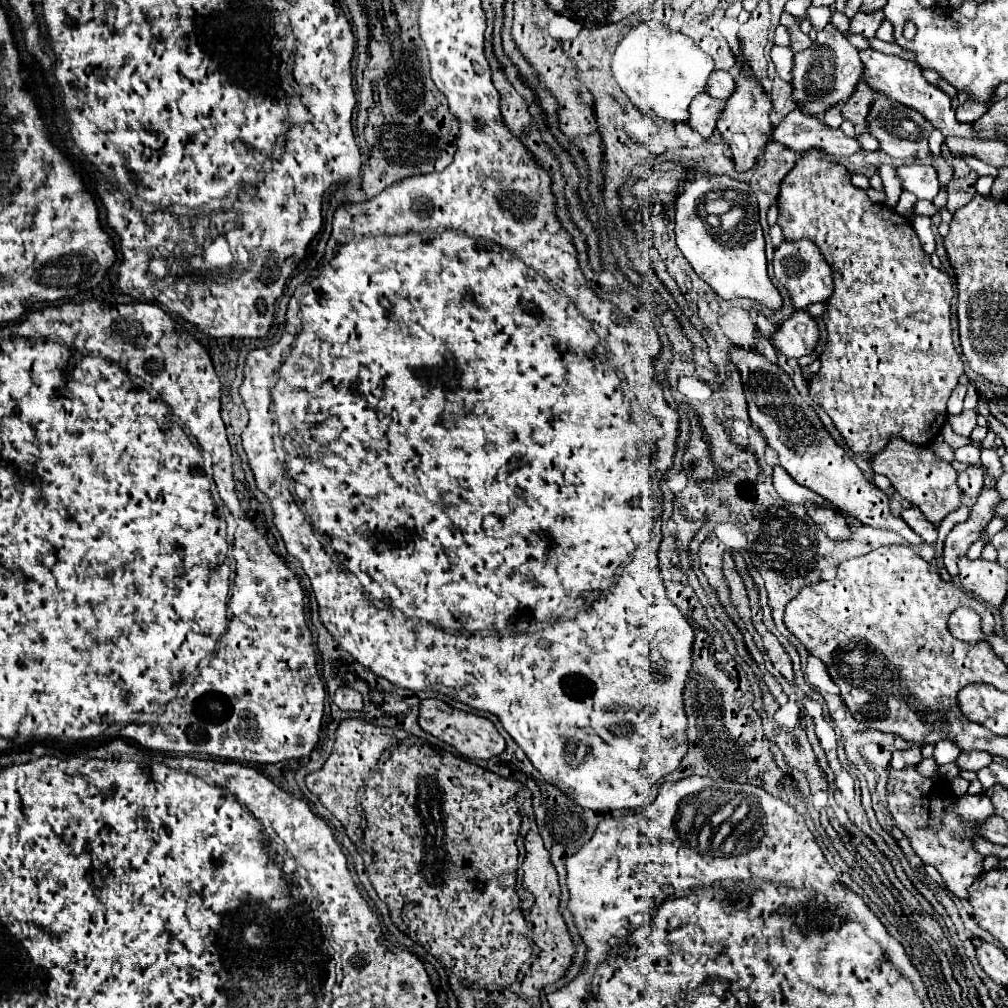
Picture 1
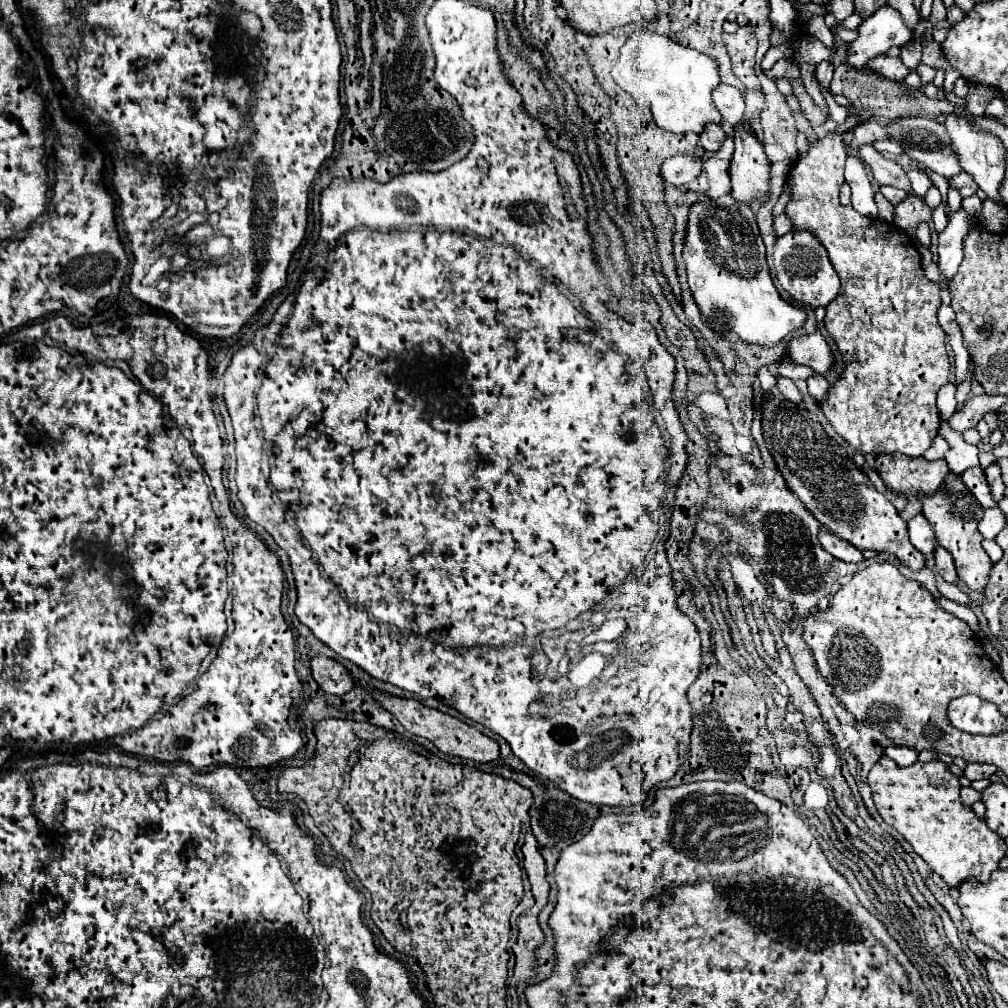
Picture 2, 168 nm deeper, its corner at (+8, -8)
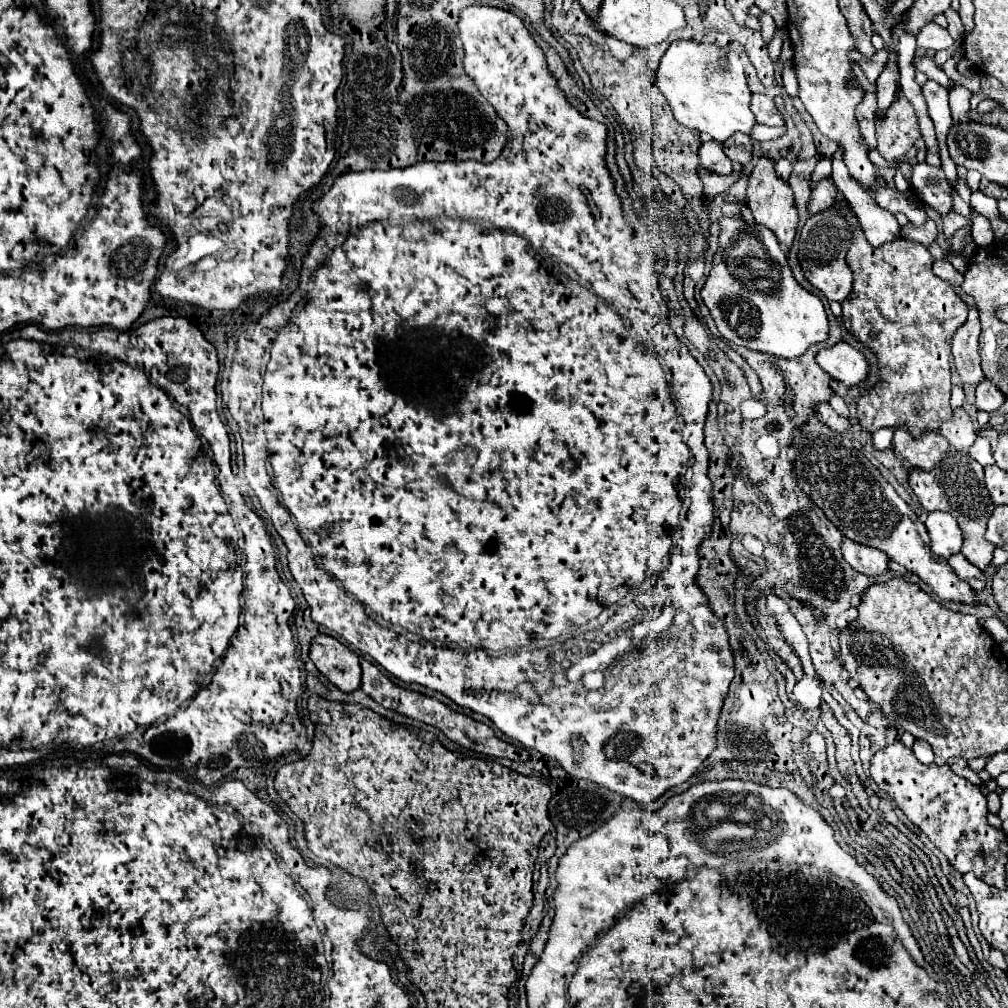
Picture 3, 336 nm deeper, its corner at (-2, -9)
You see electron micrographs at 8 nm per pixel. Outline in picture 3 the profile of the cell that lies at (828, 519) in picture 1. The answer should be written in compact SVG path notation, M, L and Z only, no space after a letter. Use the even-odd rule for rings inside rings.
M851 539L843 541L843 557L845 561L871 577L877 577L881 573L885 573L889 569L889 555L885 555L883 551L875 549L875 547L863 547L861 543L855 543Z

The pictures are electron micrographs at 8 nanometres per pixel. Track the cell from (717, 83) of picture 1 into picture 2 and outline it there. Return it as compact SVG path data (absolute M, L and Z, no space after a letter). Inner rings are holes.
M721 82L721 86L713 90L713 102L723 122L727 122L729 126L737 126L745 122L745 102L743 102L743 94L737 88Z

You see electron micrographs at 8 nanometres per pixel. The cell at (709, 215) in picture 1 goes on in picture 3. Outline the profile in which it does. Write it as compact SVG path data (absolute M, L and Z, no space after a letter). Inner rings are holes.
M741 217L721 219L719 251L713 257L713 269L701 289L701 297L709 307L719 333L729 343L785 359L803 357L811 345L823 343L829 335L823 303L795 281L785 251L765 227L763 257L735 257L735 249L747 237L751 237L751 227Z

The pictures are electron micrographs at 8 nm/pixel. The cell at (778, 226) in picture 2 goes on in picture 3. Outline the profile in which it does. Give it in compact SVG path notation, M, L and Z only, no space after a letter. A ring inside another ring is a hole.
M825 177L821 179L815 187L813 187L813 199L809 203L809 213L819 213L827 207L831 207L831 203L835 203L835 197L837 197L837 185L833 183L831 177Z

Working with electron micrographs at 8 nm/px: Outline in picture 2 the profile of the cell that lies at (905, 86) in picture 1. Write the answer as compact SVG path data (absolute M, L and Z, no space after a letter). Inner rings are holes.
M943 114L939 116L939 122L945 126L949 138L951 138L951 150L953 154L957 154L957 162L961 162L961 168L973 176L973 180L977 182L977 186L993 200L1001 202L1003 200L999 198L997 194L997 188L1001 184L1001 180L1005 178L1005 168L1007 168L1007 162L1005 162L1005 146L1001 146L999 138L995 138L995 134L989 134L989 132L983 132L983 130L975 130L975 126L965 120L965 118L957 118L955 114Z

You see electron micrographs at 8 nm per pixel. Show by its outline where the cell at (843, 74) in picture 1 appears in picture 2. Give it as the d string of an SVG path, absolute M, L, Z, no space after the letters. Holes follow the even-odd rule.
M883 6L869 18L861 22L857 28L859 36L855 42L849 44L847 50L847 66L851 68L863 68L869 58L877 54L885 54L891 46L903 46L907 44L913 36L911 30L903 24L901 16L891 10L889 6Z

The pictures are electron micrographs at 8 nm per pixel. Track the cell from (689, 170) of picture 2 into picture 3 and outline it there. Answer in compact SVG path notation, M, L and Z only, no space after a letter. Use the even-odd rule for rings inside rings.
M707 141L701 145L699 149L699 157L701 157L701 165L719 173L719 175L729 175L733 171L731 161L727 159L723 145L715 143L715 141Z

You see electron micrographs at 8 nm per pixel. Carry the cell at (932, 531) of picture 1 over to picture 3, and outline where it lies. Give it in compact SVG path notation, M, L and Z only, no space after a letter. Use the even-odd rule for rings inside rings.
M929 513L925 519L925 527L931 535L931 551L941 557L951 557L961 551L963 535L953 515L947 513Z

